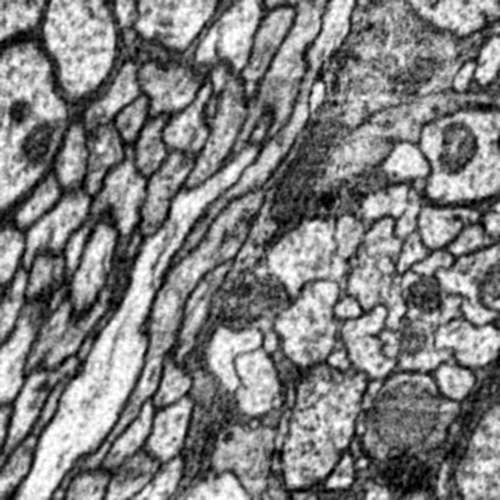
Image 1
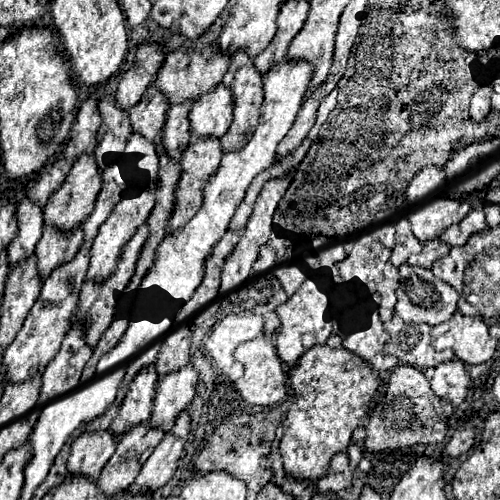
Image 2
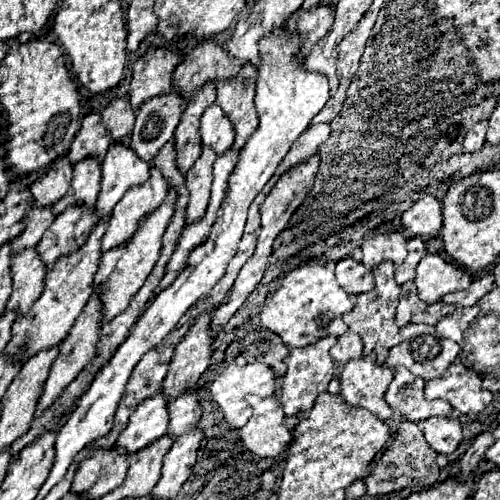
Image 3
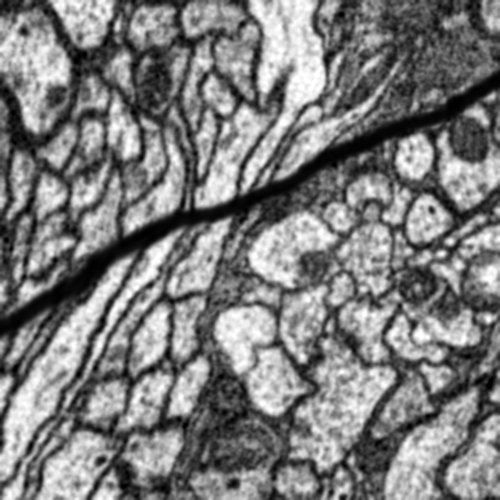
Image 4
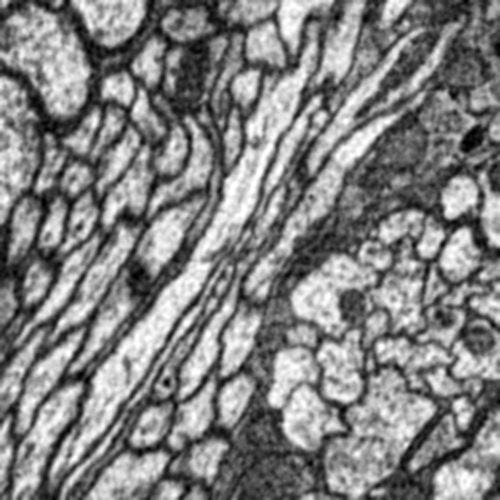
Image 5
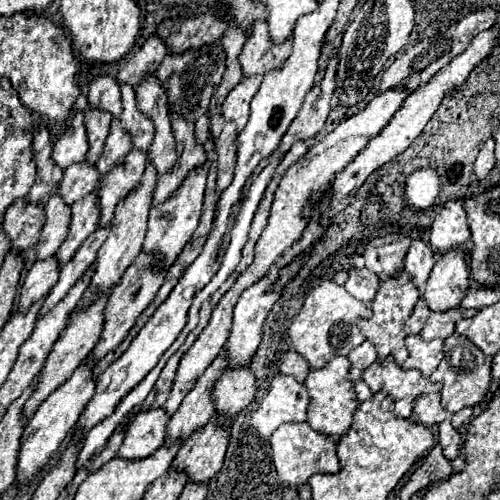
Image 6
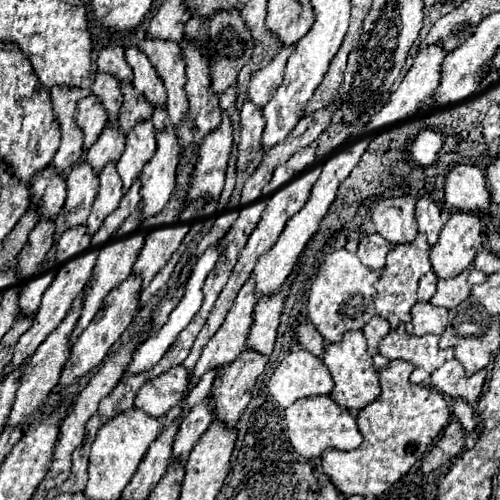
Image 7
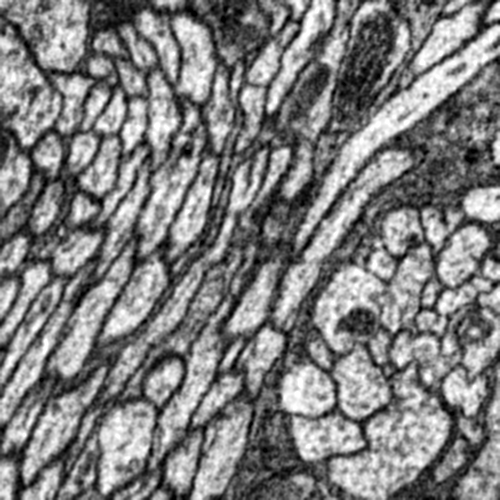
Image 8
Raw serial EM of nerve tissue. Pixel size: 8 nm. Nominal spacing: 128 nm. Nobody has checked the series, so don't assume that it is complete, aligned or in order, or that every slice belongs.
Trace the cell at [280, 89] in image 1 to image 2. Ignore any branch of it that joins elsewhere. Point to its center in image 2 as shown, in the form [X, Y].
[315, 44]

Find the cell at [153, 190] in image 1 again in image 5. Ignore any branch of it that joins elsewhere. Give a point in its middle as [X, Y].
[232, 137]

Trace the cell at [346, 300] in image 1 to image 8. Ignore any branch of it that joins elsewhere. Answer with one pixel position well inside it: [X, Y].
[378, 346]

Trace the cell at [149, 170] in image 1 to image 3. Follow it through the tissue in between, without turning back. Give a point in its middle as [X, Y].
[187, 136]

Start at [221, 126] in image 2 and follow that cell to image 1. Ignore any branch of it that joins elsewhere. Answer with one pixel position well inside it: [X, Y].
[187, 133]

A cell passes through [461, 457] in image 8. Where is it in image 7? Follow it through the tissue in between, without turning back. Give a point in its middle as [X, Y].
[449, 445]

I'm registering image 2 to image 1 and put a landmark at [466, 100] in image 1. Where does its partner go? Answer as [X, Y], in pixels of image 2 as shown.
[481, 121]

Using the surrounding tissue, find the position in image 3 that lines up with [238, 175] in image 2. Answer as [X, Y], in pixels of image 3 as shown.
[233, 203]

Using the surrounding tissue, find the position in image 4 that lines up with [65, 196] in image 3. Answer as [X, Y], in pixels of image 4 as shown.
[67, 184]

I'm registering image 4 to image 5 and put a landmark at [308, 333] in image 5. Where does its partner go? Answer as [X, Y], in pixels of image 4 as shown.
[270, 292]

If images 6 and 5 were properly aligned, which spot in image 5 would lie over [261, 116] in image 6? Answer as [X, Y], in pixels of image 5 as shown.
[273, 91]

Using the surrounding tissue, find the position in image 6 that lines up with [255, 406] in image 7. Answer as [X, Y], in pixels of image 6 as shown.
[243, 436]

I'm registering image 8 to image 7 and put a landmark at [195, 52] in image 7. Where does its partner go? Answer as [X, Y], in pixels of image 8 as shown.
[192, 45]

